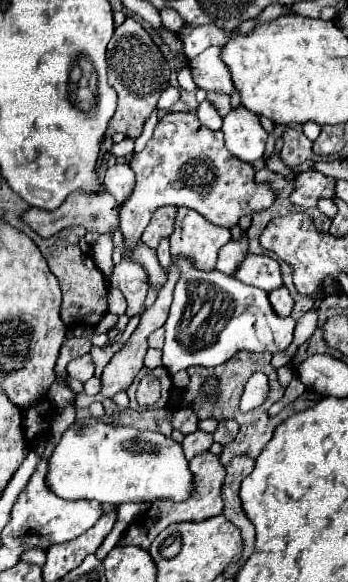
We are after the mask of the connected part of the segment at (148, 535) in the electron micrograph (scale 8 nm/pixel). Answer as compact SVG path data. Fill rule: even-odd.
M203 452L199 456L195 456L191 462L189 462L189 470L193 474L193 482L195 482L195 492L181 504L165 504L163 500L155 502L153 508L149 510L147 514L147 520L149 520L149 526L145 528L145 522L131 522L127 526L127 530L123 532L123 536L119 538L119 546L139 546L143 550L149 550L153 538L165 530L169 524L175 524L175 522L201 522L201 520L207 520L211 516L217 516L221 514L223 510L223 500L221 500L221 486L223 486L223 478L225 478L225 468L223 464L219 462L217 456L213 456L211 452Z

